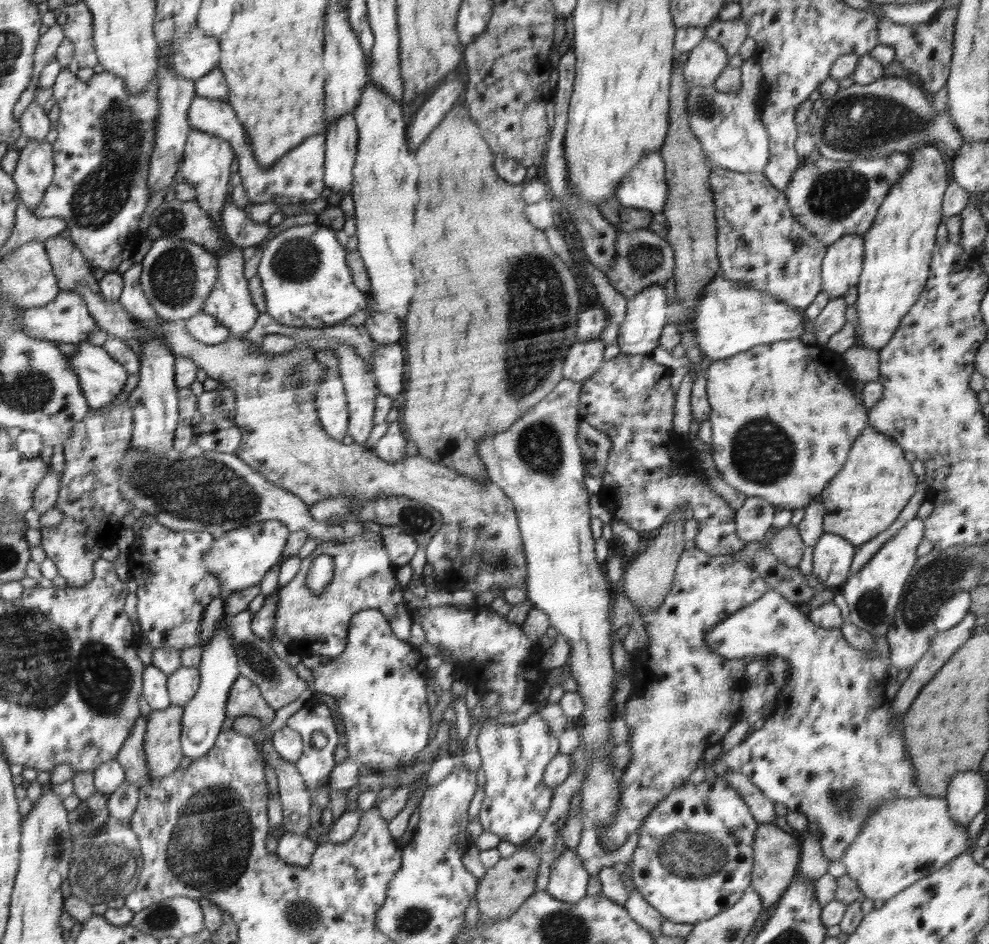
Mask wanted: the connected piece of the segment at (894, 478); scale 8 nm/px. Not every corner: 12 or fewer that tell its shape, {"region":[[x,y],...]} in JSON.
{"region":[[864,428],[820,494],[823,531],[884,532],[917,489],[894,438]]}

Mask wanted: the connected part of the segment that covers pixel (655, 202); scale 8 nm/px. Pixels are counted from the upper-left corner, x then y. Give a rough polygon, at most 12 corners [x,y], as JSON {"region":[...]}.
{"region":[[651,152],[615,192],[623,206],[662,213],[665,162]]}

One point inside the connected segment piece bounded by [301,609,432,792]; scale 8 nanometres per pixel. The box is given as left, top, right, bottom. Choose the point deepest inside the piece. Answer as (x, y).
(379, 681)

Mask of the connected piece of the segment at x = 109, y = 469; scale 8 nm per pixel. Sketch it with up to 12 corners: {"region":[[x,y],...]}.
{"region":[[91,410],[63,442],[42,550],[67,586],[93,579],[126,515],[119,466],[134,411]]}

